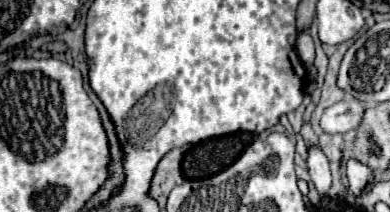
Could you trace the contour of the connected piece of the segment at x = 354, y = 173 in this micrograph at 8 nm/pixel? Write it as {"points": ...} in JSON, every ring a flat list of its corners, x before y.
{"points":[[355,160,347,162,347,176,349,176,349,190,355,196,361,196,367,182,371,182,371,170,365,164,359,164]]}

